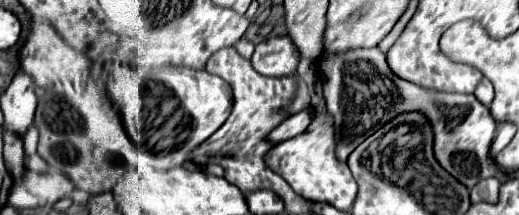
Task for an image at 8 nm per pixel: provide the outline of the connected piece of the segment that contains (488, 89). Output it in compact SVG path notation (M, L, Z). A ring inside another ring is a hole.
M482 78L480 80L480 84L476 86L476 90L474 90L474 96L480 100L480 102L484 102L486 106L492 102L492 96L494 96L494 88L492 88L492 84L486 80L486 78Z

